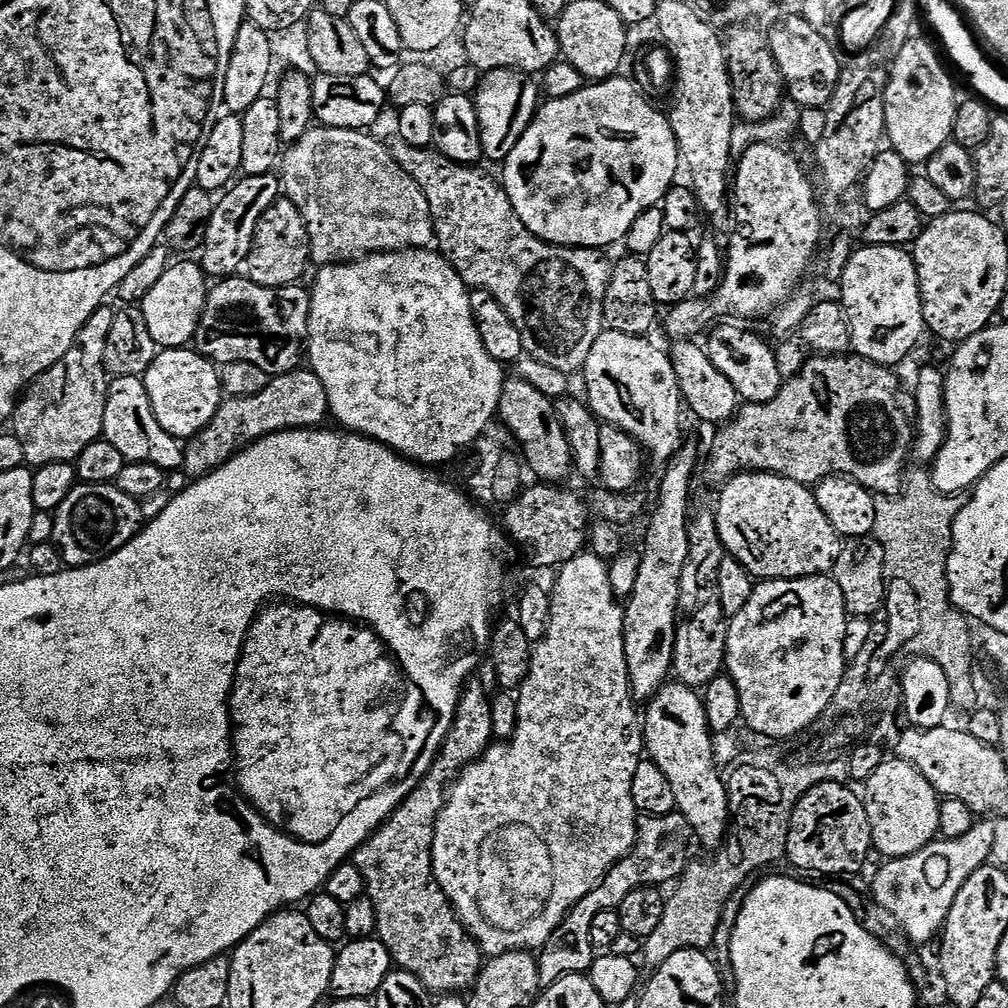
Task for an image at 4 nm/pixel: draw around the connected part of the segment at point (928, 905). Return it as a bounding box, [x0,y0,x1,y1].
[870,820,996,945]

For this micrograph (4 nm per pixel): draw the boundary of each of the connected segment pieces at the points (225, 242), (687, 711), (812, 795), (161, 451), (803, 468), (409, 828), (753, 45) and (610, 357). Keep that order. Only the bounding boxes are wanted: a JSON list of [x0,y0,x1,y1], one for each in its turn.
[[198,172,281,278],[642,682,730,850],[786,784,874,878],[103,376,184,470],[710,354,914,497],[354,663,498,994],[726,26,786,121],[582,330,686,462]]

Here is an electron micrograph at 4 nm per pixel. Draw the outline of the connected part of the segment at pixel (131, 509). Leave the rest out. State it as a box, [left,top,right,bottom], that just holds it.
[55,483,146,568]

